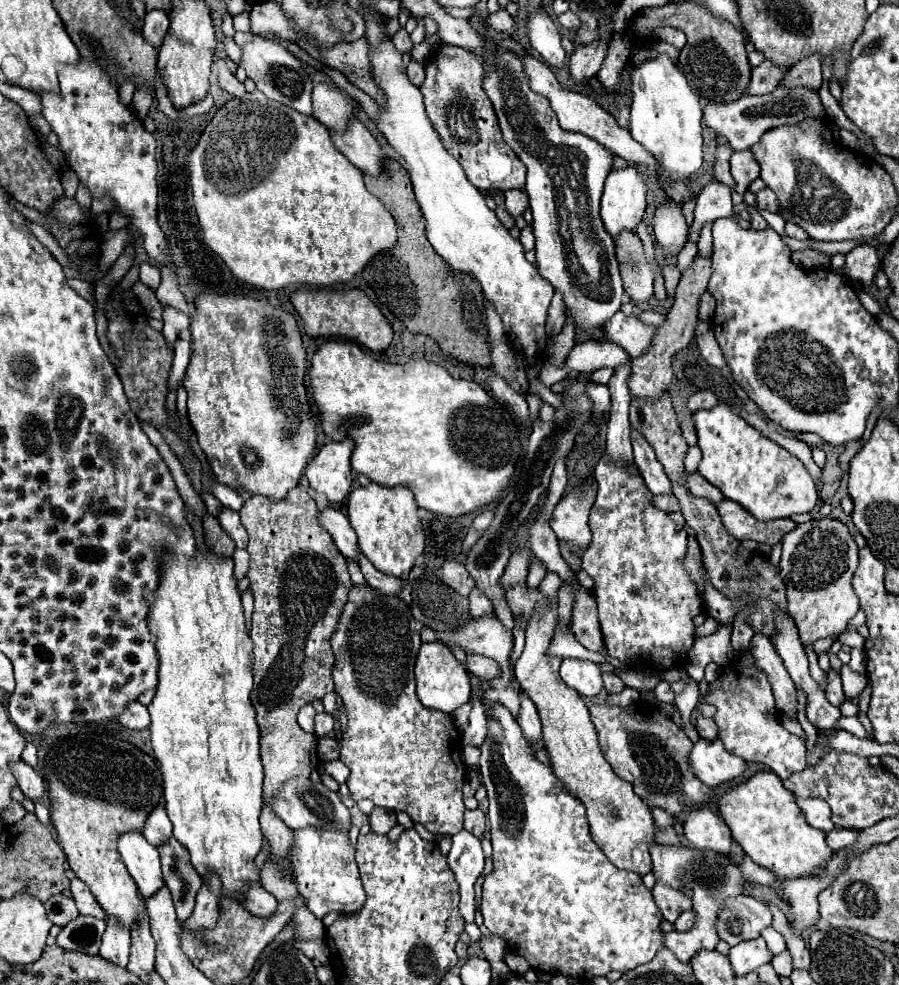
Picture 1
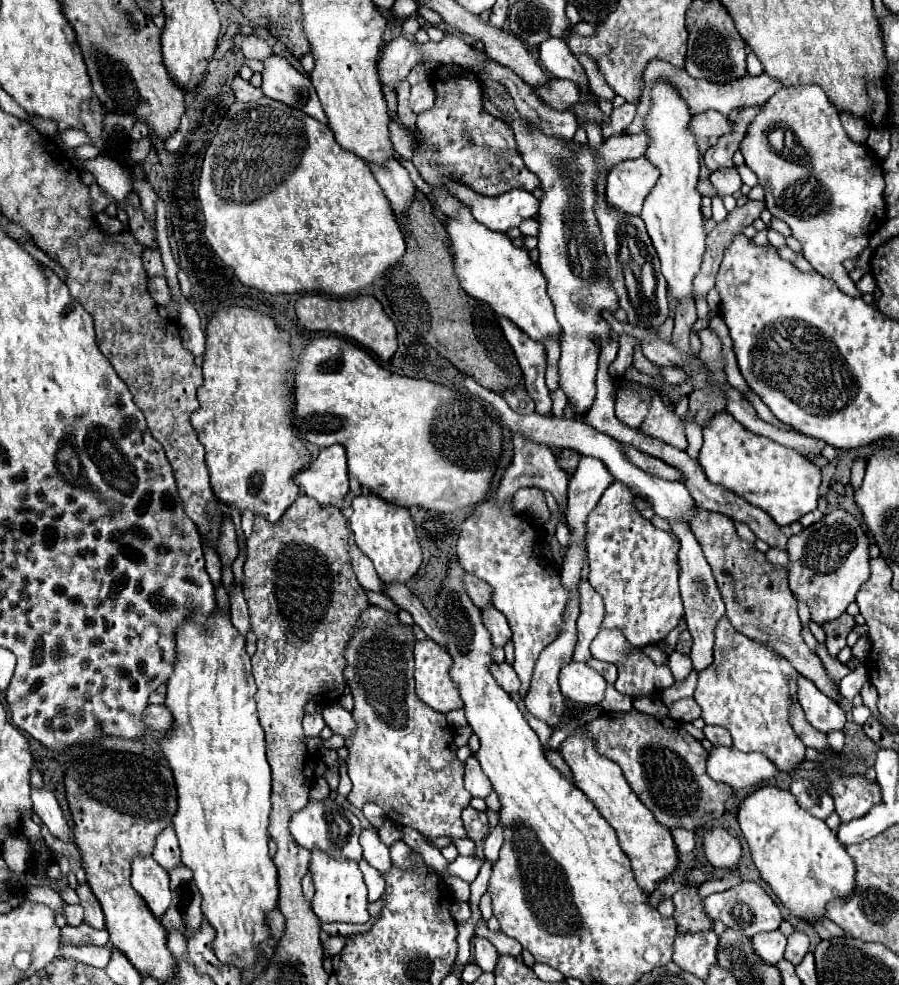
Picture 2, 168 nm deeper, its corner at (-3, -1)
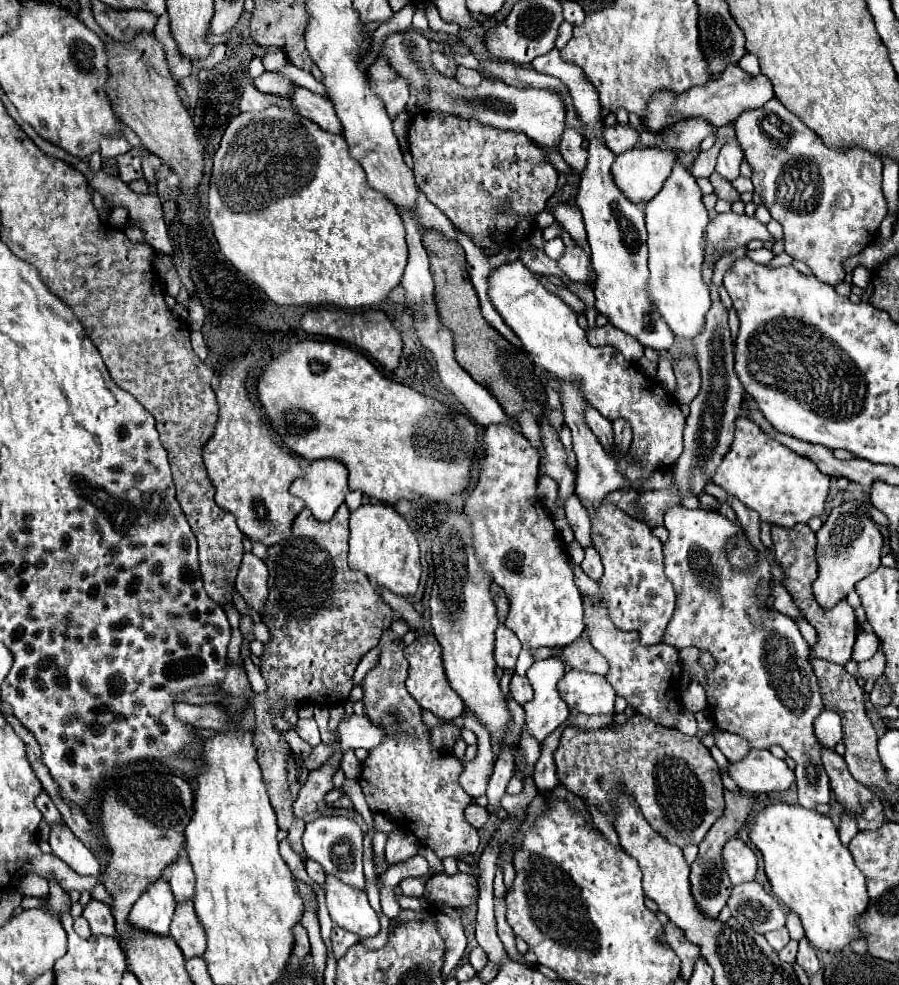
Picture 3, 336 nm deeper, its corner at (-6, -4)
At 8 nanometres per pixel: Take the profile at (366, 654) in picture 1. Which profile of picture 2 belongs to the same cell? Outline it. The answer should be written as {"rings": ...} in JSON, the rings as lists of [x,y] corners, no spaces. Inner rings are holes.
{"rings":[[[373,604],[361,612],[359,624],[355,626],[355,632],[345,650],[347,668],[343,672],[345,682],[355,698],[355,708],[351,714],[357,724],[355,732],[345,738],[345,748],[349,750],[347,772],[353,782],[353,790],[349,792],[347,800],[355,808],[361,808],[365,802],[375,802],[391,822],[415,828],[427,838],[465,838],[467,834],[461,812],[469,806],[471,800],[471,794],[463,786],[465,768],[457,758],[457,744],[453,740],[455,734],[445,714],[435,712],[415,696],[415,642],[413,626],[401,626],[397,612],[389,612]]]}

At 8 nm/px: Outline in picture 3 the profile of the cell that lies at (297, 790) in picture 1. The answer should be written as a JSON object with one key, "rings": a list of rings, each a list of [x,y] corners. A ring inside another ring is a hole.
{"rings":[[[318,817],[306,823],[304,831],[304,851],[310,859],[318,861],[326,875],[334,875],[346,885],[352,885],[364,891],[364,873],[362,873],[362,831],[356,821],[346,817]]]}

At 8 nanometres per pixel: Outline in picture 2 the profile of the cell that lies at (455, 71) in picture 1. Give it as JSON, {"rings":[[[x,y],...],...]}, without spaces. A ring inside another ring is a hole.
{"rings":[[[447,64],[433,68],[429,82],[435,90],[435,104],[417,116],[417,128],[427,142],[419,146],[419,152],[413,156],[421,178],[443,188],[441,174],[445,174],[483,196],[499,196],[513,188],[533,192],[539,186],[539,178],[523,164],[515,148],[513,130],[483,108],[483,86],[477,74],[467,72],[459,64]],[[431,146],[437,150],[433,152]]]}

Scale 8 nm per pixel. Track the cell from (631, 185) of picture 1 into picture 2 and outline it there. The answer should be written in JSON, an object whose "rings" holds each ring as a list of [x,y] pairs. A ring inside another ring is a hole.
{"rings":[[[645,156],[625,160],[607,174],[605,200],[611,208],[623,214],[639,216],[641,206],[657,178],[659,170]]]}

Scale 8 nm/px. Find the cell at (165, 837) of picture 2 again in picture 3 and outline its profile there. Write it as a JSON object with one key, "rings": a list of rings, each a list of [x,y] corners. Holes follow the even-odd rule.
{"rings":[[[178,857],[170,869],[168,869],[168,883],[172,887],[172,893],[174,893],[174,899],[176,903],[184,903],[184,901],[192,901],[194,897],[194,883],[196,883],[196,877],[194,877],[194,871],[192,871],[192,865],[188,863],[186,857]]]}

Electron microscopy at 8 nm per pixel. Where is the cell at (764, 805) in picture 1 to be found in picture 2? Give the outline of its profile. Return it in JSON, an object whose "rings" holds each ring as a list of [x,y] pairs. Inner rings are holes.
{"rings":[[[761,786],[759,790],[751,792],[739,806],[737,822],[741,826],[743,838],[749,844],[751,858],[761,872],[761,878],[771,886],[773,894],[789,908],[789,912],[809,924],[825,916],[825,904],[835,898],[845,898],[855,888],[855,864],[853,858],[845,852],[845,846],[839,844],[835,832],[823,822],[803,810],[795,796],[789,790],[781,790],[777,786]]]}

